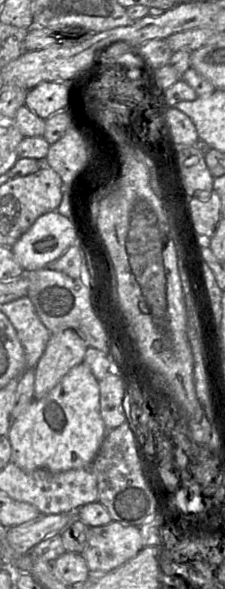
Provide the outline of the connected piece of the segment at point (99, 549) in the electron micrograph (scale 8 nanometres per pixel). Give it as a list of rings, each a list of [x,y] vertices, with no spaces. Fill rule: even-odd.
[[[112,521],[103,526],[89,527],[81,556],[91,573],[107,573],[134,558],[143,547],[139,527]]]

